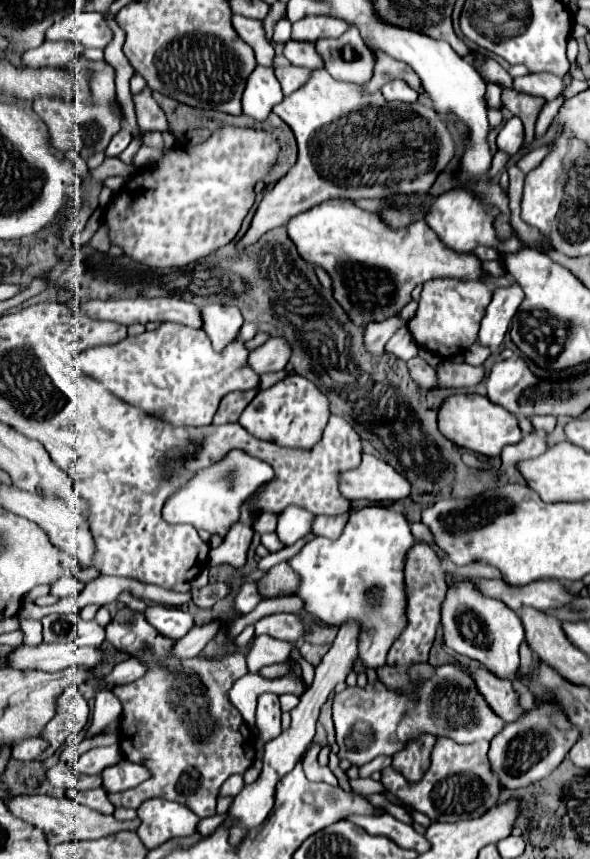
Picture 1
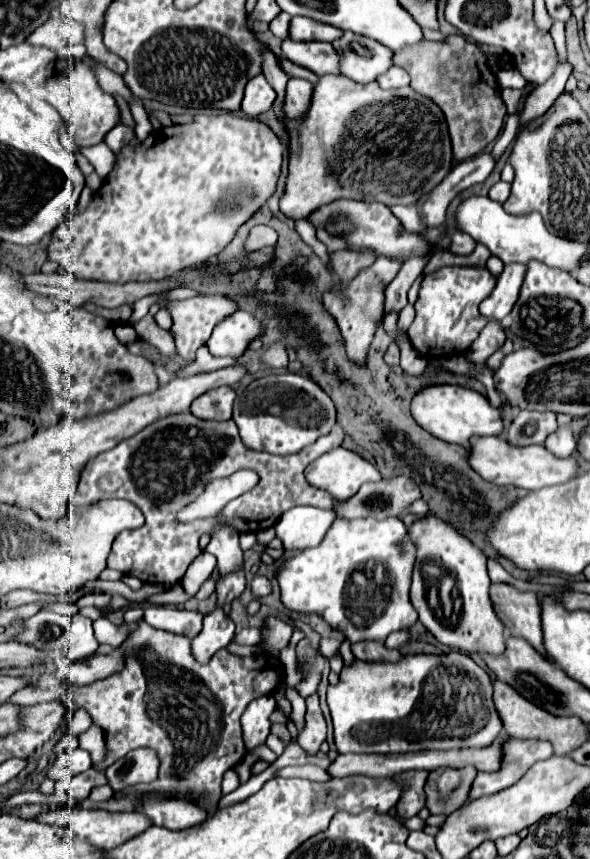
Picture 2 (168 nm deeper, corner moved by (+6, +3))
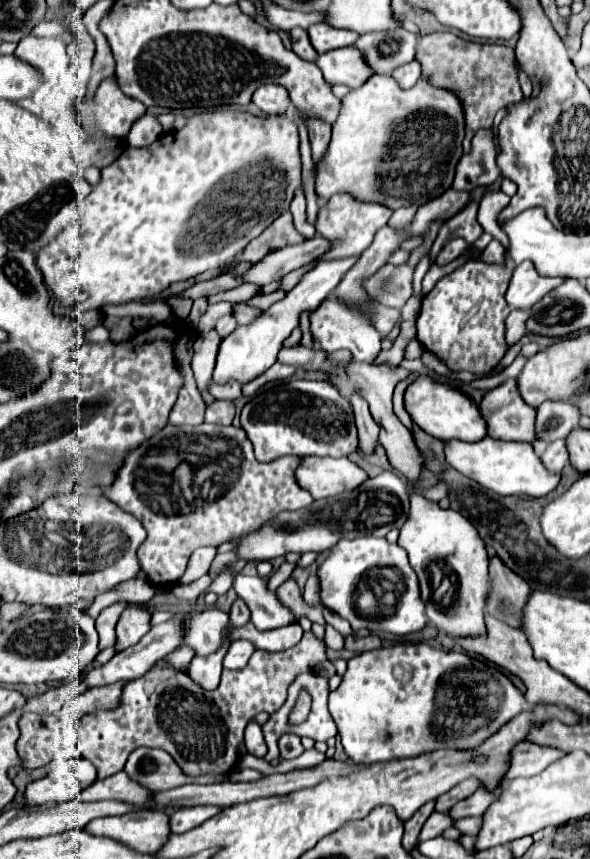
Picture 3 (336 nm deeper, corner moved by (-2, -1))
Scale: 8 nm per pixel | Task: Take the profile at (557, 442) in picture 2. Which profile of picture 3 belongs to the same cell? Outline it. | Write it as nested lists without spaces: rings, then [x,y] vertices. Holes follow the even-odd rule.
[[[555,440],[547,446],[547,450],[541,454],[541,462],[549,472],[561,472],[563,466],[567,464],[569,456],[565,452],[565,444],[563,440]]]

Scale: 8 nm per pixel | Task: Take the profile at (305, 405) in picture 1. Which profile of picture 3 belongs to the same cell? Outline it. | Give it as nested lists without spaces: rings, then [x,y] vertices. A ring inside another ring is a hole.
[[[287,380],[263,388],[243,406],[241,428],[247,432],[259,462],[269,462],[285,454],[341,458],[357,450],[353,408],[327,382]]]

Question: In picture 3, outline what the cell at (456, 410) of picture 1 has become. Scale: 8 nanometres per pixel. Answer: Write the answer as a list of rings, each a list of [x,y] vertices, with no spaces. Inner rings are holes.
[[[419,376],[411,382],[405,390],[405,410],[409,412],[411,420],[429,436],[437,440],[463,440],[463,442],[477,442],[485,438],[485,420],[477,412],[477,404],[465,396],[461,390],[437,382],[429,376]]]

